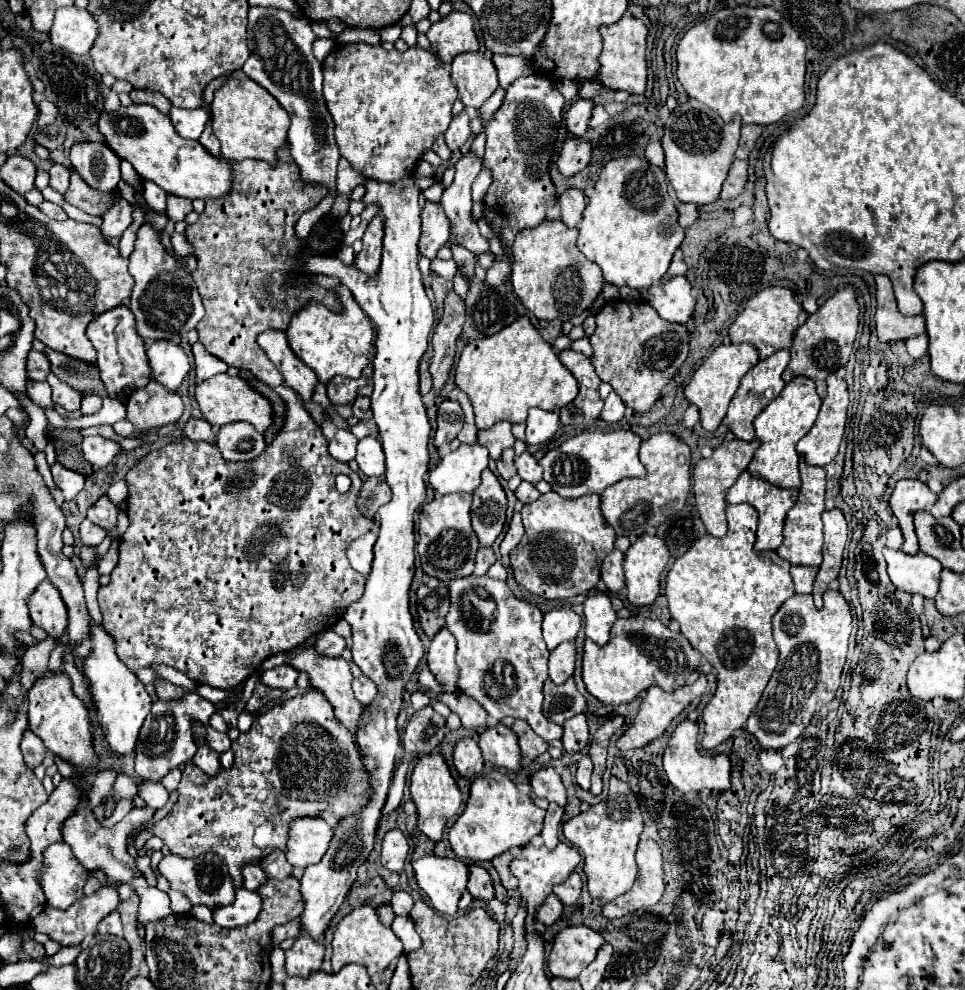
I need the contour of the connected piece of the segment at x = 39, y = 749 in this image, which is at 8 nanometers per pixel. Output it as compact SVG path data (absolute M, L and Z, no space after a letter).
M25 730L23 740L21 740L21 752L23 752L25 764L29 768L35 768L35 766L42 764L47 749L38 736L35 736L31 730Z

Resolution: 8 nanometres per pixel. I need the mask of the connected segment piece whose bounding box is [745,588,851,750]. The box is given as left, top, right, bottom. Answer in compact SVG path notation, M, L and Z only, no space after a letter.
M827 590L823 594L823 608L815 608L811 594L795 594L791 596L779 612L773 616L773 638L779 648L779 664L757 704L751 712L745 728L753 734L763 750L781 750L789 744L789 736L801 736L803 730L809 726L811 718L835 698L835 692L841 684L841 672L845 664L847 644L851 634L851 610L839 590Z

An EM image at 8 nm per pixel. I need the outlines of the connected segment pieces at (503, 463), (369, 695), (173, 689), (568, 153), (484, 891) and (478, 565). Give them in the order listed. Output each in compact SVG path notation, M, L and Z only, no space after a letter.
M507 448L507 450L503 452L503 456L497 460L497 472L499 472L499 476L505 478L505 480L509 480L511 476L517 474L517 472L515 472L515 466L513 466L513 458L515 458L513 448Z
M359 676L359 678L353 678L353 694L359 704L367 706L377 696L377 686L369 678Z
M159 678L155 682L155 694L158 698L179 698L185 694L185 690L181 686L175 686L171 684L169 680Z
M569 136L565 138L553 164L563 176L573 176L581 172L589 164L589 160L591 160L591 146L585 140Z
M469 864L469 884L467 884L467 890L471 892L473 898L483 900L483 902L489 902L495 896L491 876L487 874L485 868L481 868L477 864Z
M479 548L479 552L477 552L477 562L475 562L475 576L481 576L481 574L487 574L487 570L489 570L489 566L495 562L497 558L495 558L495 552L493 552L493 548Z

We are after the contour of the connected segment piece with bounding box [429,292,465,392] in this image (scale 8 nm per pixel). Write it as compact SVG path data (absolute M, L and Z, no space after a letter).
M449 292L449 296L445 298L443 314L431 336L433 358L429 360L429 372L433 376L435 392L439 392L447 382L447 374L455 358L455 340L461 334L463 322L465 322L465 304L455 292Z

